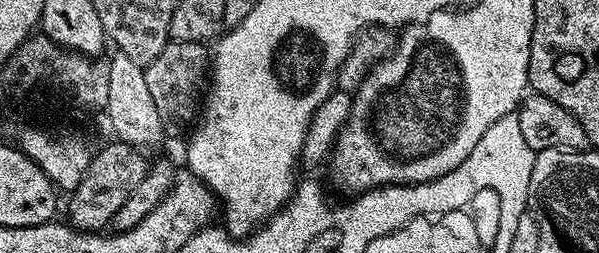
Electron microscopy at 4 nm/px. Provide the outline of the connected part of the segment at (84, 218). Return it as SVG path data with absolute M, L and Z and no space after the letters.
M112 142L106 148L97 148L93 153L93 160L87 166L87 174L83 174L83 182L75 186L73 192L68 193L69 217L68 223L72 227L83 231L96 233L105 230L117 219L119 210L131 198L131 190L143 182L149 172L150 161L145 160L146 153L129 144Z

